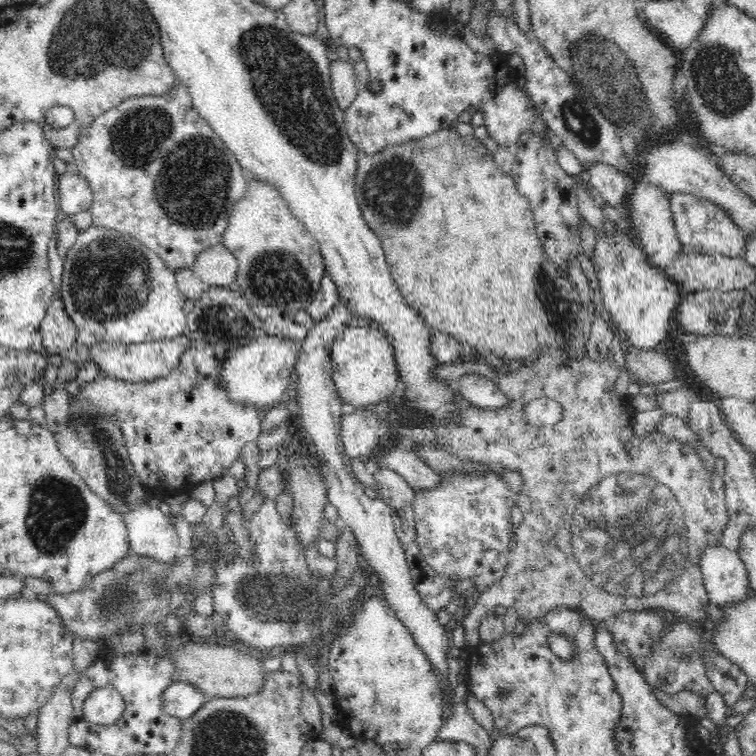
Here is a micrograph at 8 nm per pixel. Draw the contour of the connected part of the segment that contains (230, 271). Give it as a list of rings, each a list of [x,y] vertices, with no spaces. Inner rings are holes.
[[[224,245],[205,248],[194,261],[192,270],[200,277],[204,286],[228,287],[236,280],[237,258]]]

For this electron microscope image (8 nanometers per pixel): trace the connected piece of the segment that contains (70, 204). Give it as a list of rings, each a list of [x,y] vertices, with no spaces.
[[[59,169],[58,204],[61,215],[74,215],[88,211],[93,192],[85,176]]]

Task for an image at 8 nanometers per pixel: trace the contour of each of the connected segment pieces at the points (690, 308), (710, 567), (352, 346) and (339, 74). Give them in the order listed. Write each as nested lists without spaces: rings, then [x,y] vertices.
[[[694,288],[684,290],[674,312],[674,320],[680,322],[686,333],[690,336],[739,336],[736,320],[740,316],[742,302],[746,298],[746,288],[720,292],[720,290],[708,290],[708,288]]]
[[[721,544],[707,547],[700,558],[700,571],[709,602],[723,605],[745,599],[752,588],[738,552]]]
[[[347,326],[336,336],[331,348],[331,363],[333,381],[342,402],[360,409],[388,400],[399,377],[394,351],[386,333],[374,326]]]
[[[331,62],[331,86],[339,107],[346,111],[357,97],[358,79],[352,62]]]

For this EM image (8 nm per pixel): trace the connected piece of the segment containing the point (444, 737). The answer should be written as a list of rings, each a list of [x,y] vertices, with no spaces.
[[[466,700],[452,706],[451,716],[437,732],[435,741],[440,742],[467,742],[475,750],[486,750],[492,746],[489,733],[474,721],[466,707]]]

